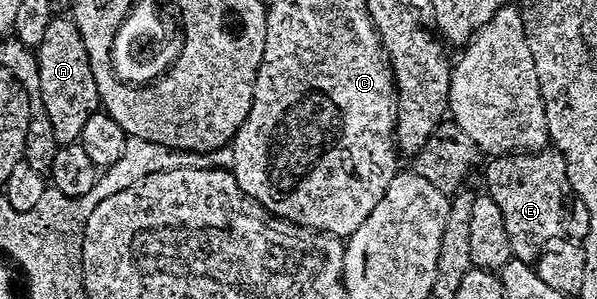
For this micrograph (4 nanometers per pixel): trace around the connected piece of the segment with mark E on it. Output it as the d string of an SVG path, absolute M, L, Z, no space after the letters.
M543 149L496 155L489 162L484 191L492 197L492 201L496 201L504 217L511 256L523 265L537 264L546 248L564 231L564 220L568 214L566 195L570 186L564 157L557 149Z

